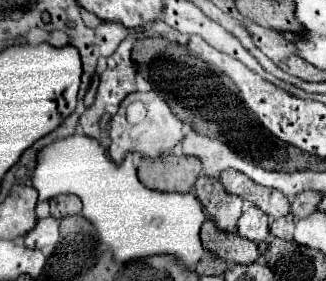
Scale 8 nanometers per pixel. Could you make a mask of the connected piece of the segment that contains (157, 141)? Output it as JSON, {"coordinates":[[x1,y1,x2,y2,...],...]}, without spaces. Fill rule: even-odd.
{"coordinates":[[134,92,134,94,128,94,118,110,118,114,110,120,110,138,112,138,112,144,110,144,110,158,114,158,116,164,120,164,124,160,124,154,132,148,132,150,138,150,150,158,158,158,162,154,170,154,170,150,174,148,174,140,176,136,182,136,182,122,174,116,174,112,170,110,170,106,166,104,166,100,162,100,156,92],[134,100,142,100,142,104,146,106,148,114,146,118,140,122,140,124,130,124,126,120,126,106]]}

